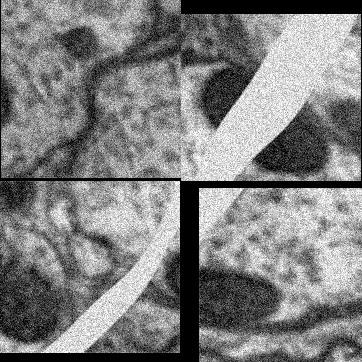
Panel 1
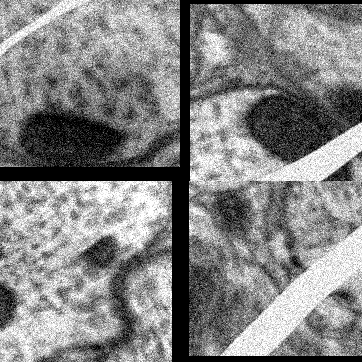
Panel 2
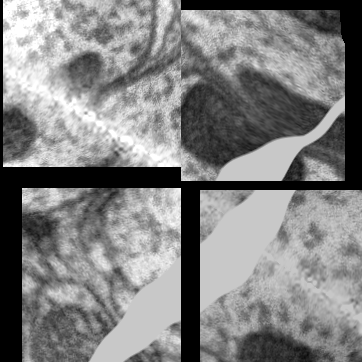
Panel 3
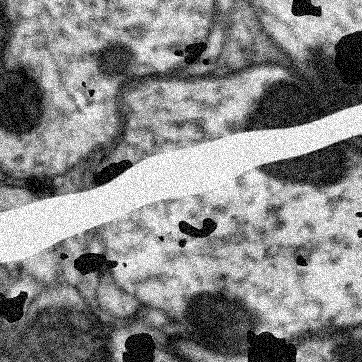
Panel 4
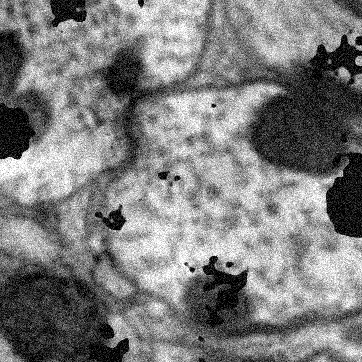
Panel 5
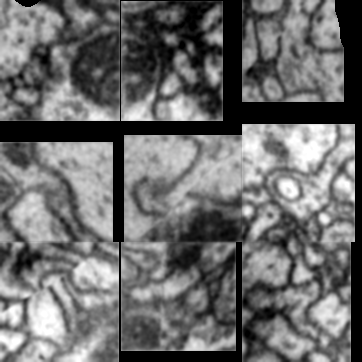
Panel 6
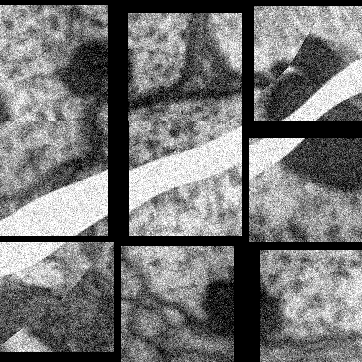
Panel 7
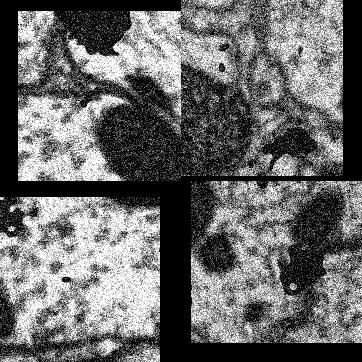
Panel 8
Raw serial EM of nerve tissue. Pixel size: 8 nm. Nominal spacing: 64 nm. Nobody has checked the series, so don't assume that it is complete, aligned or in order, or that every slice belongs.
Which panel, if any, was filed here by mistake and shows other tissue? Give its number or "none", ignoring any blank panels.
6

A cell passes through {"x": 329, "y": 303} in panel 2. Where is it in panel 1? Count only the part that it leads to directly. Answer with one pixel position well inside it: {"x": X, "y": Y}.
{"x": 94, "y": 259}

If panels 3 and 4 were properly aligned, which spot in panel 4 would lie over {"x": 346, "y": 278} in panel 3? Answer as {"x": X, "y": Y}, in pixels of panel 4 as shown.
{"x": 331, "y": 265}

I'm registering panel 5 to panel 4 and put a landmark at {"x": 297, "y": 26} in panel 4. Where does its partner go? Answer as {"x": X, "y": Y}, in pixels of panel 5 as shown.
{"x": 291, "y": 48}

